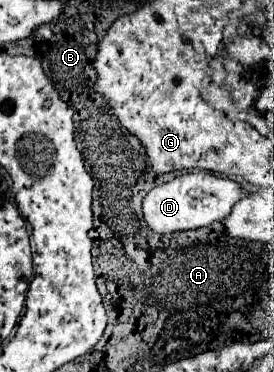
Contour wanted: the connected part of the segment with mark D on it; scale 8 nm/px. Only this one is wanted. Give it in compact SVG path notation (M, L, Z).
M189 172L189 174L177 176L171 182L163 182L155 186L145 196L141 210L149 230L157 234L171 234L171 232L211 226L213 222L223 220L231 212L233 204L243 196L245 192L231 178L221 178L211 172Z

